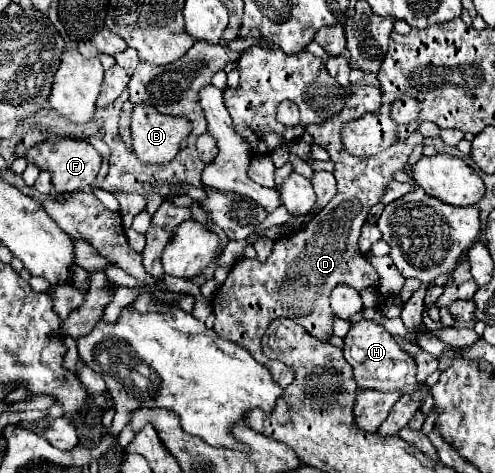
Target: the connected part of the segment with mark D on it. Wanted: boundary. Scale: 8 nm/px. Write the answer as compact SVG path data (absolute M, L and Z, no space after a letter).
M361 87L357 93L347 97L345 109L333 119L321 125L307 125L307 133L313 135L315 143L329 151L331 161L335 163L335 179L337 193L323 207L323 211L301 231L283 237L275 243L271 257L265 263L257 259L241 259L231 269L227 281L219 287L217 295L211 299L211 307L215 313L215 331L251 351L251 355L269 367L275 379L283 379L283 387L287 387L295 379L295 371L291 371L283 361L275 361L263 355L261 337L265 335L269 323L279 317L293 319L313 337L327 343L333 335L335 313L329 305L331 291L337 285L347 285L357 291L379 285L379 275L373 265L359 255L357 239L363 223L367 221L369 209L379 203L385 187L393 181L393 171L403 169L411 151L423 141L419 131L411 133L409 139L391 145L387 151L359 159L345 151L343 141L339 139L339 129L347 121L357 119L365 113L375 112L381 106L382 92L375 87Z

